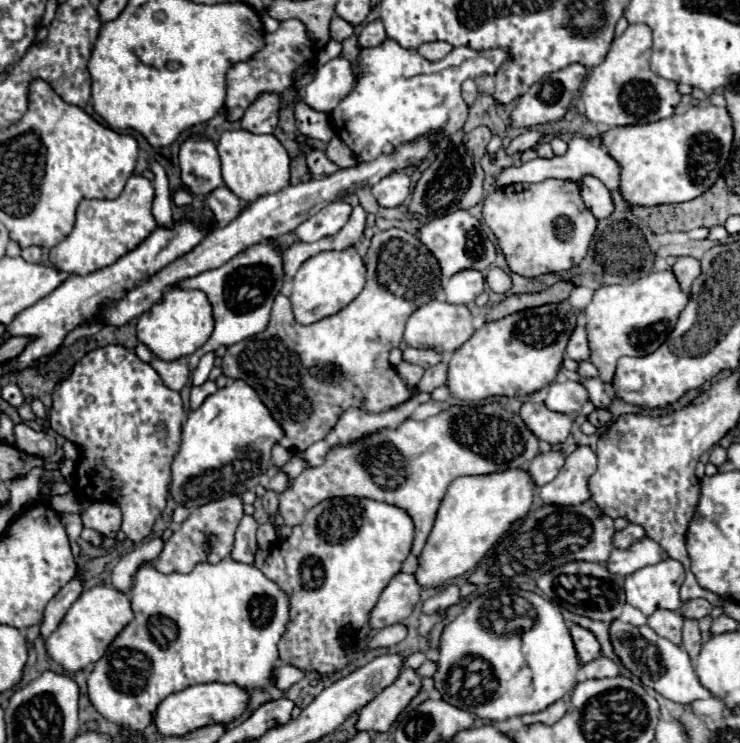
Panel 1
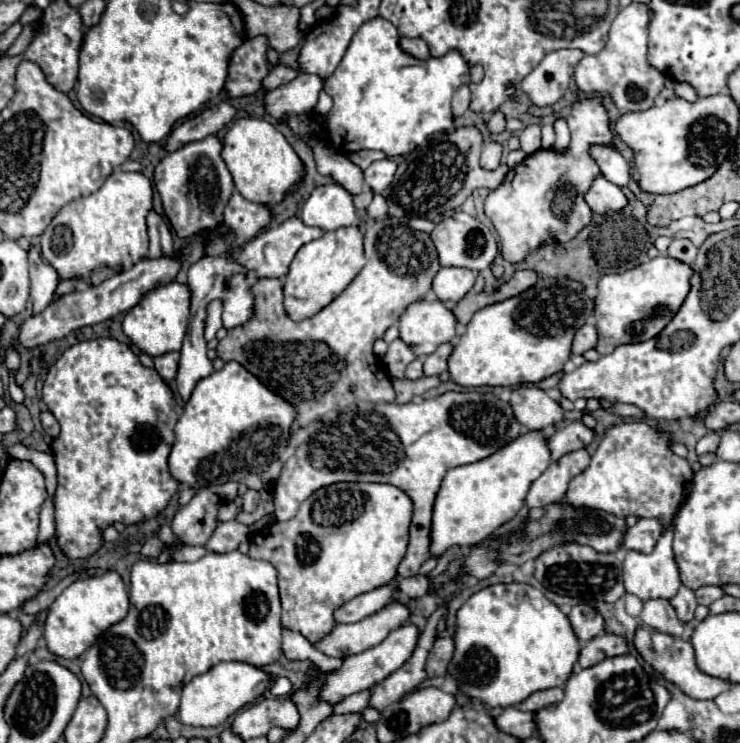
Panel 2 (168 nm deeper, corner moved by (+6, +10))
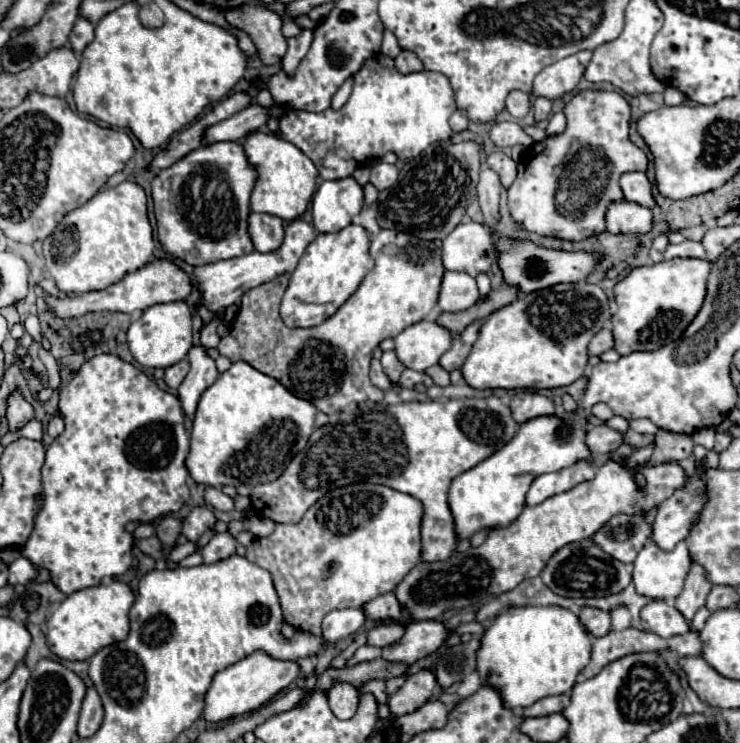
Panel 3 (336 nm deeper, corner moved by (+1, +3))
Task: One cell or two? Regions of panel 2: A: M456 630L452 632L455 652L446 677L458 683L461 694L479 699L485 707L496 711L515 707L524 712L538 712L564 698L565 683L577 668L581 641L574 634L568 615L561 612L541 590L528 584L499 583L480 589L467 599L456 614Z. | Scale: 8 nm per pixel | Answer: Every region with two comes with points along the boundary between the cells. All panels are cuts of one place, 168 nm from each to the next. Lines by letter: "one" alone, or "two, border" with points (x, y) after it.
A: two, border (562, 687), (539, 689), (514, 706)

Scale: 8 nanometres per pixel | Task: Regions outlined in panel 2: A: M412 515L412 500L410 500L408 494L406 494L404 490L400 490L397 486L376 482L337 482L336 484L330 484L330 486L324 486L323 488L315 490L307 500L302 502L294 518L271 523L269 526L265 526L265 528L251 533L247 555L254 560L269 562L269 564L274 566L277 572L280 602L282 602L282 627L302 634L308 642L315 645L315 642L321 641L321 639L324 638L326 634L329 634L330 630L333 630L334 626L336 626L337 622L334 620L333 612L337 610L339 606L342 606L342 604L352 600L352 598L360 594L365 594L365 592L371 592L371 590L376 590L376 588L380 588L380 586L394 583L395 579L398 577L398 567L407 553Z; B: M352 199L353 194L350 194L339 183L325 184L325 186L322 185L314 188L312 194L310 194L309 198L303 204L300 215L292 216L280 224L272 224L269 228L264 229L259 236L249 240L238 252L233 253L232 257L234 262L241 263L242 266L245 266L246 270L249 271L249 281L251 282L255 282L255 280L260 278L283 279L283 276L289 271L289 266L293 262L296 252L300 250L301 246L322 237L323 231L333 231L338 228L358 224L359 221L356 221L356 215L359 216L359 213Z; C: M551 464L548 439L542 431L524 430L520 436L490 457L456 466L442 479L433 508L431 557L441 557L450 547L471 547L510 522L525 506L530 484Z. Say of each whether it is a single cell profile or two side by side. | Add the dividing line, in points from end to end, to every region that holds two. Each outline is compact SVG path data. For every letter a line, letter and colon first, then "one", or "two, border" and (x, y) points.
A: one
B: two, border (298, 215), (305, 224), (314, 225), (323, 230)
C: one

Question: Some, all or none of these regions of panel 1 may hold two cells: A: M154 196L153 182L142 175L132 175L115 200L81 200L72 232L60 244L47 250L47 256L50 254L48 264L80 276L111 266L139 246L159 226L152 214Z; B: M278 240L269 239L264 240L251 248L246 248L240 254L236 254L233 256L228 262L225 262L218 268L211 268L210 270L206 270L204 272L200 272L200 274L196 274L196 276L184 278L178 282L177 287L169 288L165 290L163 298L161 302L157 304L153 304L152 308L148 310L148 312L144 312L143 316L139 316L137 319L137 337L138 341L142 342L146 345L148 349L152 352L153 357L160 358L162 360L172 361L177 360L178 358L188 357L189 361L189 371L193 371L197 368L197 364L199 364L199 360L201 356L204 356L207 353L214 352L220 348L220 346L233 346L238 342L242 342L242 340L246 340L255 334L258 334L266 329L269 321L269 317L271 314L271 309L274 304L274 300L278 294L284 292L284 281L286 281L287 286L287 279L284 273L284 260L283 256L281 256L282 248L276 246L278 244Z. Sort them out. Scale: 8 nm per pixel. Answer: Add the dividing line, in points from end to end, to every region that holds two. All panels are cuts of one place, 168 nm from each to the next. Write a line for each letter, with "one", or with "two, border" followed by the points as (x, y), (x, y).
A: one
B: two, border (176, 287), (200, 289), (211, 305), (214, 322), (209, 336), (188, 357)

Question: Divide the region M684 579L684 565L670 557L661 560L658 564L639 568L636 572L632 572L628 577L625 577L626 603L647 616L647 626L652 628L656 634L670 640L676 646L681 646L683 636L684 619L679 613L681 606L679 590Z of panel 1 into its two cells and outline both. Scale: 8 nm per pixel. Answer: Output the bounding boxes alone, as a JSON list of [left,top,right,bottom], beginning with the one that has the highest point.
[[625,557,685,616],[647,609,684,646]]

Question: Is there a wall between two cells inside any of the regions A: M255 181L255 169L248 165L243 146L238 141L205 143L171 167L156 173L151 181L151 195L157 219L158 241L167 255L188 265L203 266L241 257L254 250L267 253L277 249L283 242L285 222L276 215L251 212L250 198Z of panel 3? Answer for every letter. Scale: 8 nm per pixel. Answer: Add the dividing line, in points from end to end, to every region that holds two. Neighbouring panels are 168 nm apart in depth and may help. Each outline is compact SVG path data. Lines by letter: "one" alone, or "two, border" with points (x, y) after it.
A: two, border (250, 211), (246, 218), (246, 230), (254, 249)

